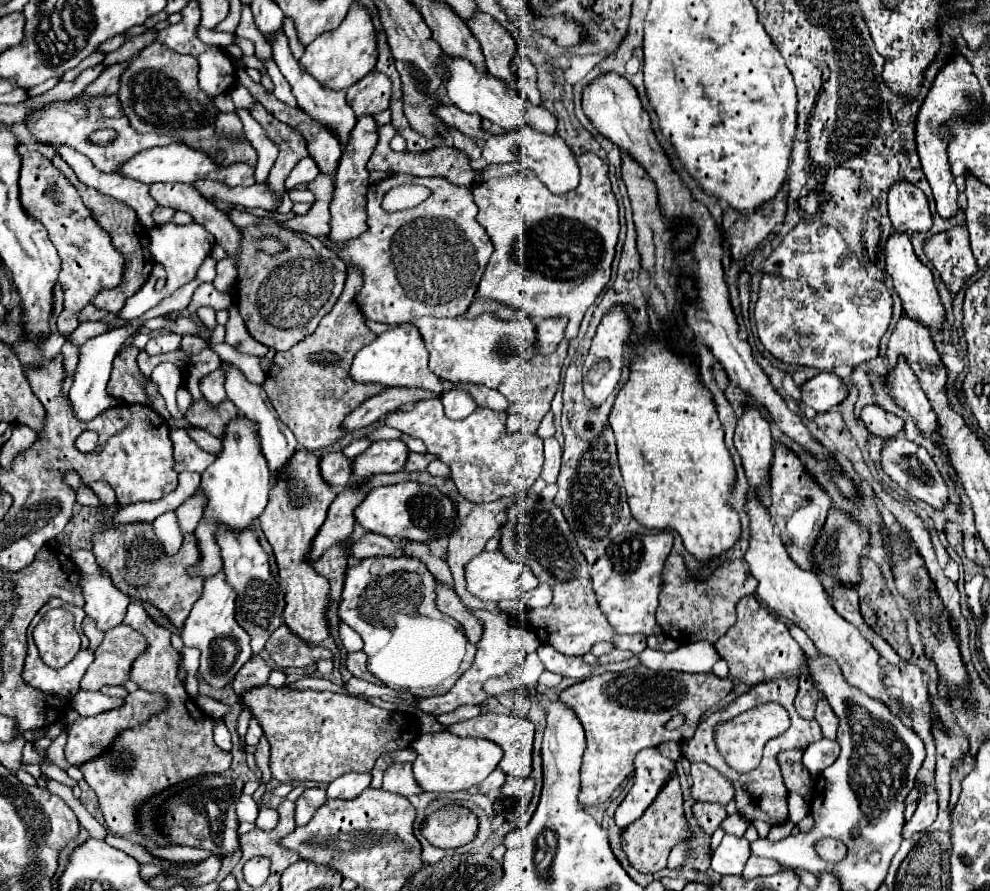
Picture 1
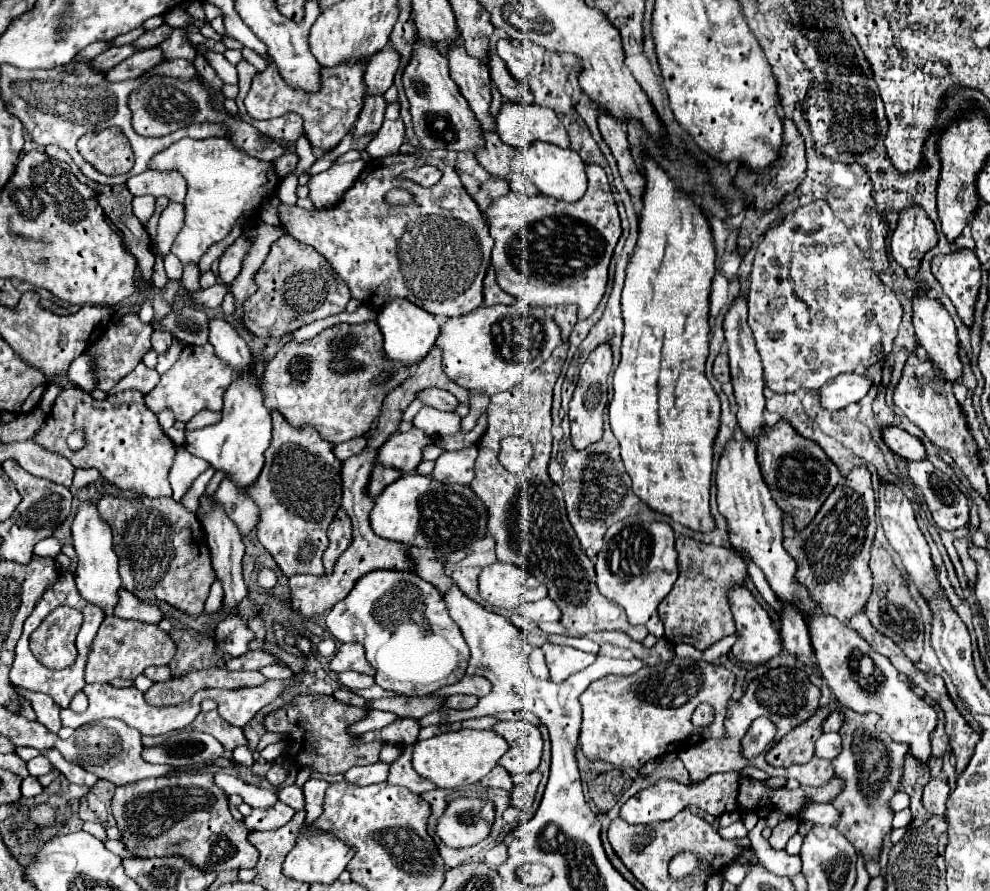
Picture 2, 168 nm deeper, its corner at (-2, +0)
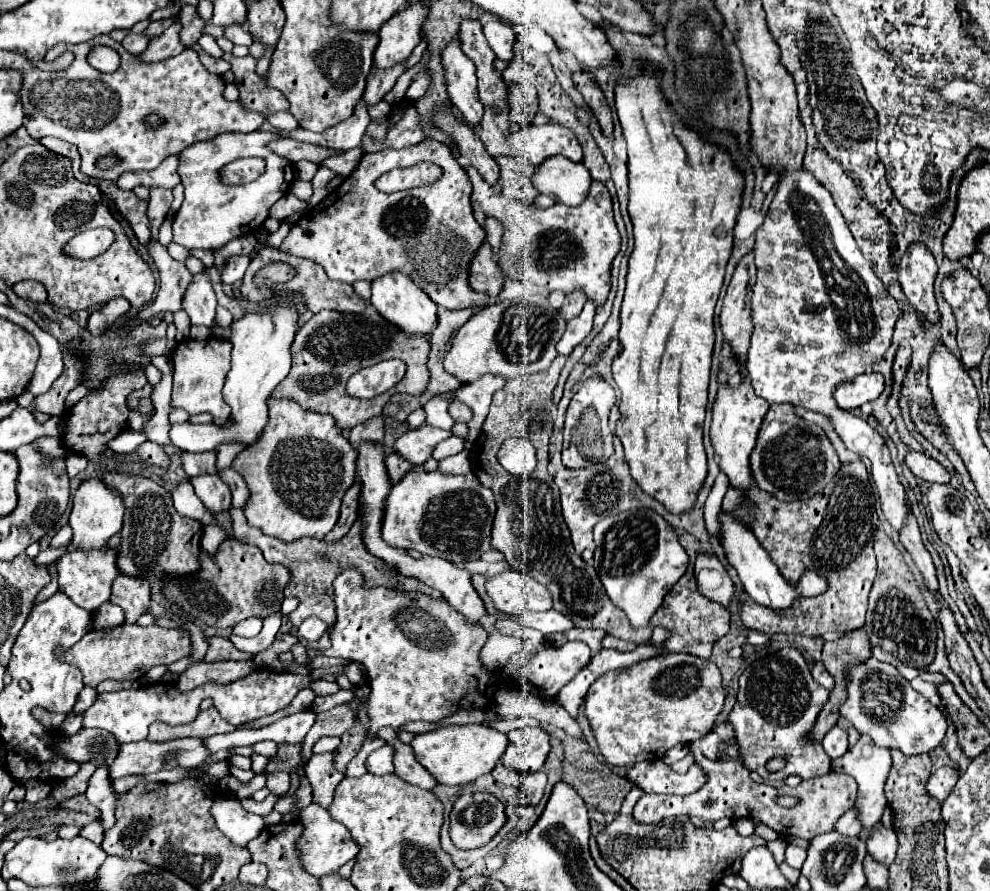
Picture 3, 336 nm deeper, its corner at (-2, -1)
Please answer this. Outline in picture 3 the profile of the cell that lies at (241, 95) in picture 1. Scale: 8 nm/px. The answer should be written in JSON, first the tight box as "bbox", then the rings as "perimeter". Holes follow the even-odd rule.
{"bbox":[198,35,224,59],"perimeter":[[[202,35],[202,37],[198,39],[198,45],[200,45],[208,55],[212,55],[212,57],[216,57],[216,59],[220,59],[220,57],[224,55],[224,51],[216,45],[214,37],[210,37],[210,35]]]}

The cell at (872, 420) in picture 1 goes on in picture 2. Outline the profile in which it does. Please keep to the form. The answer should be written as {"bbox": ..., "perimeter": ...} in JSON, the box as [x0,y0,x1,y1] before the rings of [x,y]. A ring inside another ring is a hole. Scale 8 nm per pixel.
{"bbox":[882,426,926,462],"perimeter":[[[890,426],[890,428],[882,428],[882,438],[886,442],[886,446],[898,454],[900,458],[908,460],[908,462],[918,462],[918,460],[926,460],[926,448],[924,444],[908,434],[906,430],[898,428],[898,426]]]}

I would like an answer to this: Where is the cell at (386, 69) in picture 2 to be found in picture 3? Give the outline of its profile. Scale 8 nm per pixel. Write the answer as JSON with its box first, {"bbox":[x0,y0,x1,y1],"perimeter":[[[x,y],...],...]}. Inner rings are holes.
{"bbox":[374,3,426,69],"perimeter":[[[416,3],[400,9],[386,25],[382,25],[378,47],[374,51],[374,67],[390,69],[410,57],[420,43],[420,25],[426,17],[426,5]]]}

